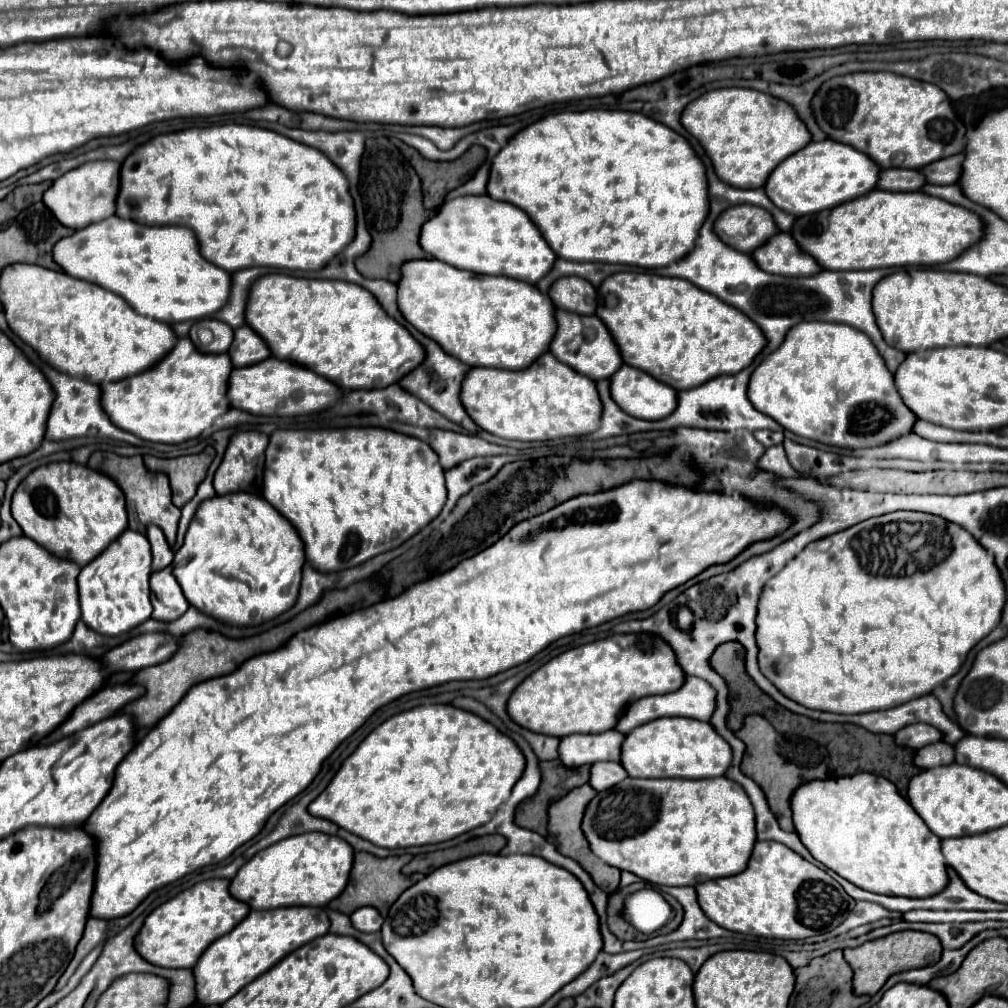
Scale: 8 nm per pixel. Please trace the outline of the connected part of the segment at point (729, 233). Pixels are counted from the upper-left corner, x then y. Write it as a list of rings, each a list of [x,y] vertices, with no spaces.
[[[735,205],[725,209],[719,219],[715,219],[713,231],[729,247],[741,253],[751,253],[779,229],[763,207]]]

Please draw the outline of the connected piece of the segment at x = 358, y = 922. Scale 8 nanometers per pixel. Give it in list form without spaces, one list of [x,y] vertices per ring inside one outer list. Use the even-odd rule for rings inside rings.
[[[361,907],[351,915],[351,923],[357,931],[363,933],[375,933],[381,929],[383,925],[383,917],[377,913],[377,909],[373,907]]]

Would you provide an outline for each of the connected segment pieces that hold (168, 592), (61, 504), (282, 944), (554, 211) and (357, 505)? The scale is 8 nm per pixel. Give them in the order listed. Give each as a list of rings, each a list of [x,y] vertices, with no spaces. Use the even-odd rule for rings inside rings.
[[[171,567],[151,573],[151,603],[153,603],[151,617],[161,621],[175,621],[187,611],[189,603]]]
[[[57,461],[33,469],[15,489],[11,513],[29,539],[33,539],[61,559],[75,561],[79,567],[85,567],[89,561],[93,561],[109,543],[113,543],[127,529],[125,495],[119,485],[111,477],[73,461]]]
[[[283,907],[283,909],[271,909],[271,911],[249,911],[247,919],[243,919],[231,933],[223,935],[223,939],[217,939],[203,959],[193,967],[195,977],[195,1001],[199,1005],[223,1005],[227,999],[231,999],[239,989],[243,989],[247,983],[269,971],[273,965],[277,965],[285,955],[299,949],[301,945],[325,935],[329,931],[329,919],[323,909],[319,907]]]
[[[567,111],[527,125],[493,159],[487,195],[523,209],[561,259],[621,263],[643,269],[667,267],[683,259],[695,245],[707,217],[705,167],[695,157],[687,139],[631,111]]]
[[[383,427],[277,429],[265,451],[263,497],[299,531],[307,561],[323,573],[343,571],[399,547],[443,509],[447,499],[443,467],[431,447],[415,437]]]

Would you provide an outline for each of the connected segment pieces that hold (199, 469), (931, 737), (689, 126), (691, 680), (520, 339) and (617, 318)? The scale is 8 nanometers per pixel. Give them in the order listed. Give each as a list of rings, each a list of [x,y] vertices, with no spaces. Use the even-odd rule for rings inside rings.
[[[207,447],[197,455],[185,455],[177,459],[159,459],[145,455],[145,465],[149,471],[163,471],[173,489],[173,505],[183,507],[197,491],[197,485],[205,479],[207,469],[215,457],[215,449]]]
[[[913,723],[895,733],[895,743],[909,749],[921,749],[925,745],[941,741],[941,733],[927,723]]]
[[[741,87],[703,93],[683,109],[681,125],[703,145],[723,183],[743,189],[763,187],[773,167],[811,141],[807,127],[789,103]]]
[[[685,677],[683,687],[679,687],[679,691],[671,691],[665,695],[651,695],[651,697],[643,697],[635,703],[631,703],[631,707],[627,711],[623,711],[623,715],[619,717],[619,723],[613,727],[615,731],[623,731],[623,735],[627,735],[631,729],[659,719],[659,717],[691,717],[691,719],[699,719],[699,721],[707,721],[715,711],[715,691],[711,685],[707,685],[707,681],[699,679],[699,677]]]
[[[439,259],[401,265],[397,307],[415,329],[469,367],[525,369],[547,351],[555,335],[555,307],[535,285],[461,271]]]
[[[623,271],[623,273],[615,273],[615,275],[609,275],[607,279],[603,279],[603,283],[599,285],[597,291],[599,291],[601,301],[599,301],[595,315],[607,325],[609,333],[613,335],[613,339],[621,351],[623,363],[627,363],[635,369],[647,371],[651,377],[659,379],[661,383],[667,383],[675,391],[699,387],[705,381],[719,377],[719,375],[739,373],[741,369],[751,365],[755,355],[765,345],[763,333],[759,331],[759,327],[755,327],[755,323],[751,319],[747,319],[747,315],[743,315],[739,309],[729,307],[715,295],[711,295],[683,279]],[[609,293],[615,293],[619,299],[617,307],[613,307],[613,309],[603,305],[603,299]]]

